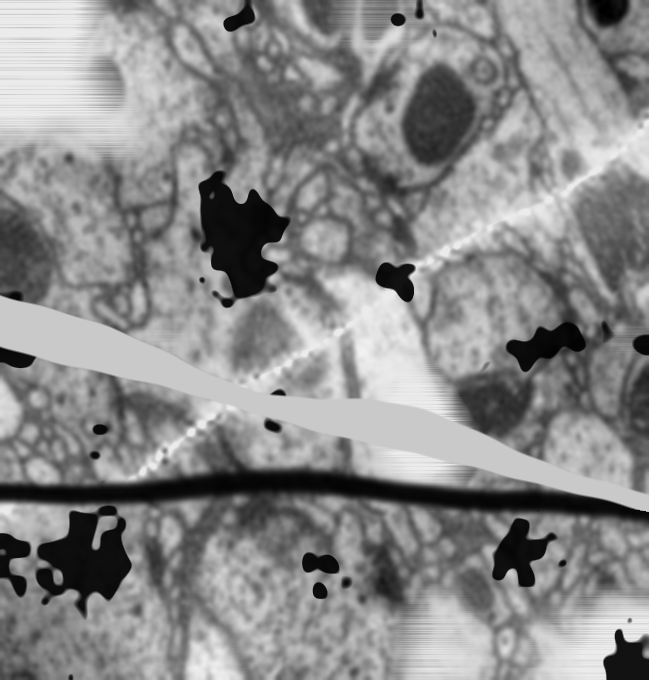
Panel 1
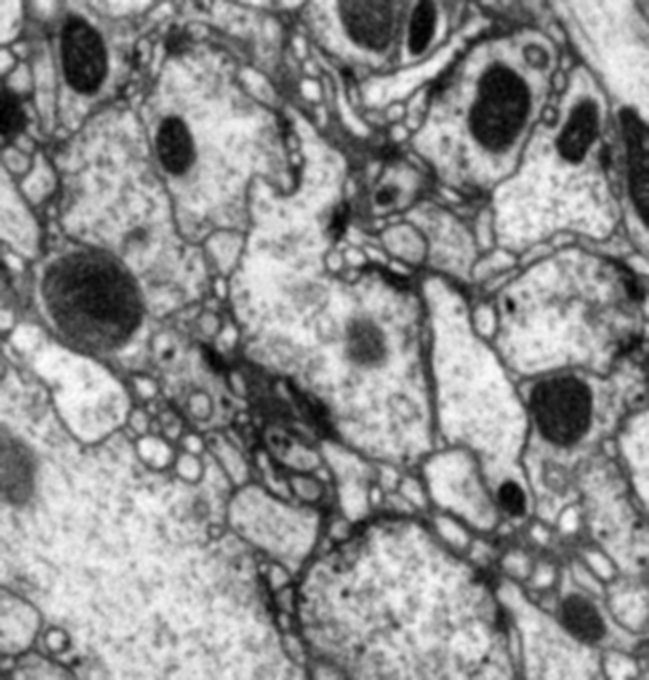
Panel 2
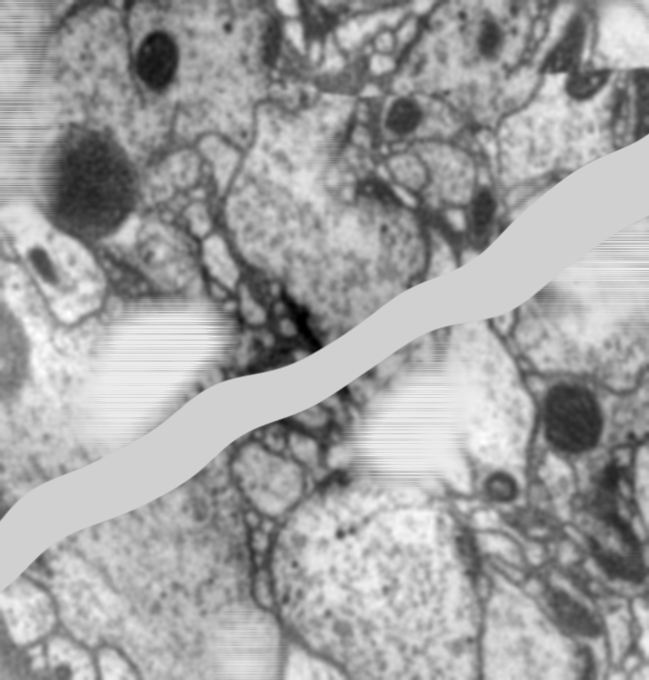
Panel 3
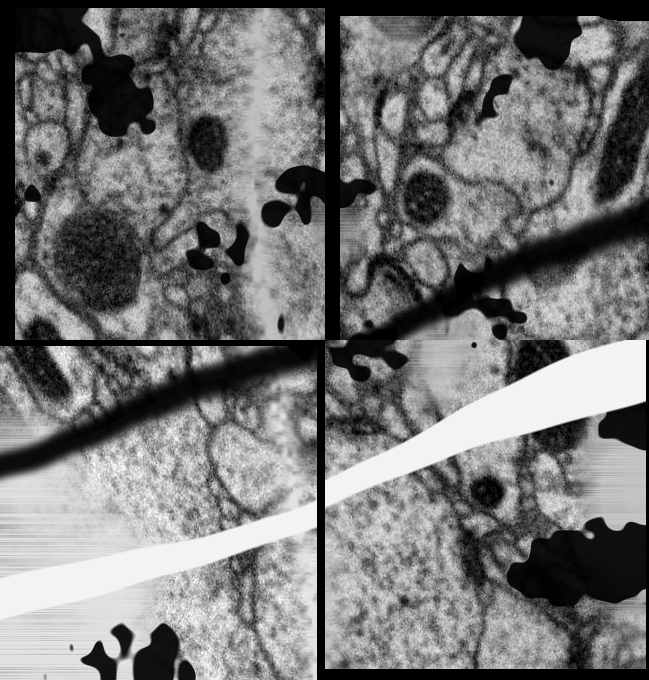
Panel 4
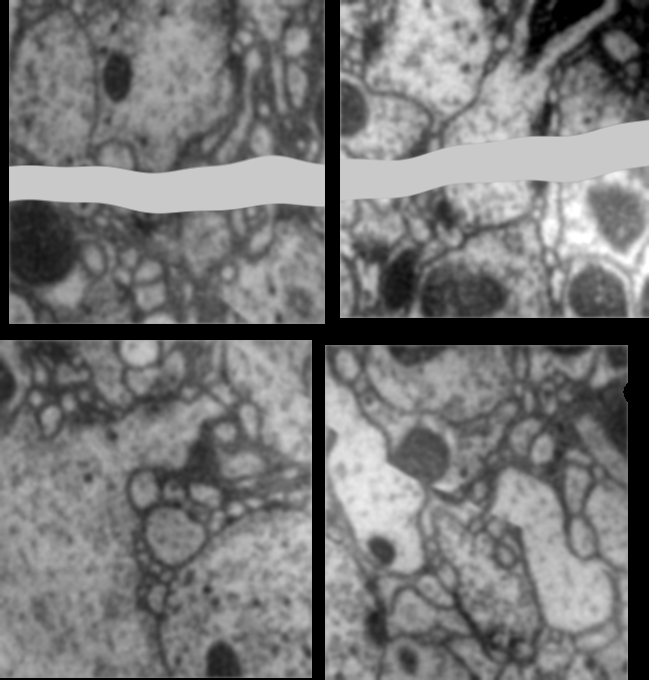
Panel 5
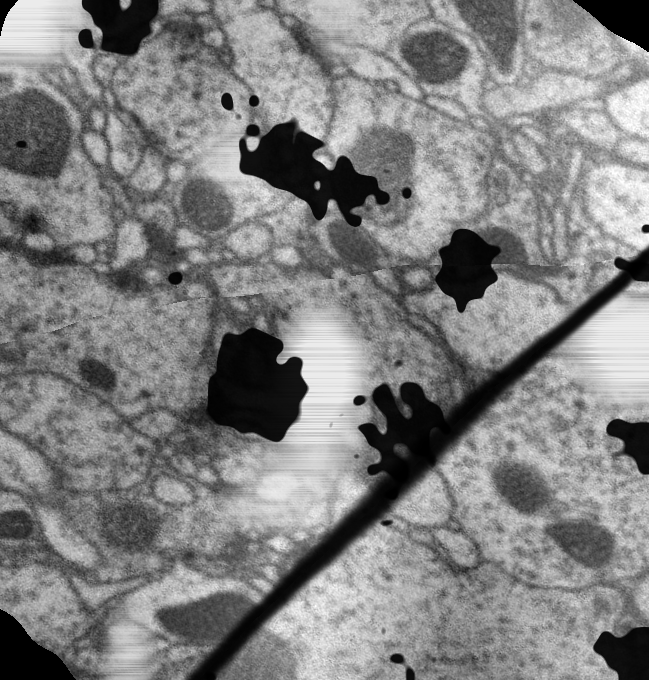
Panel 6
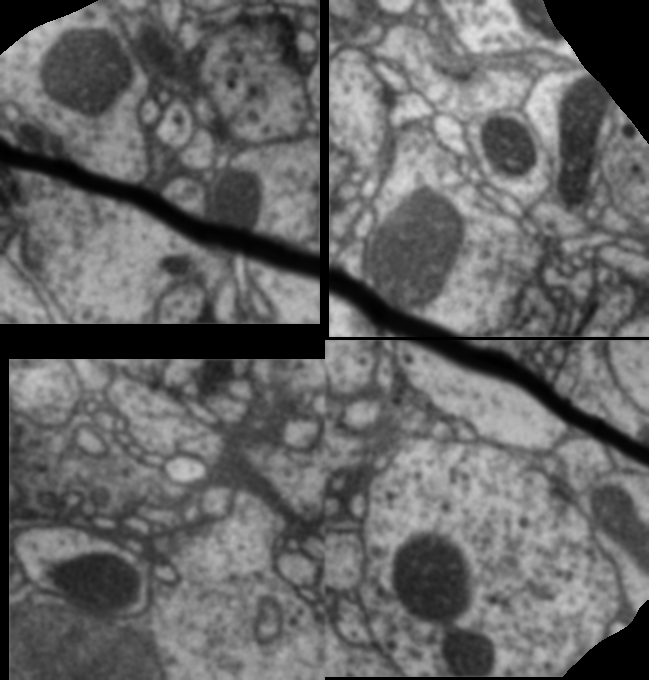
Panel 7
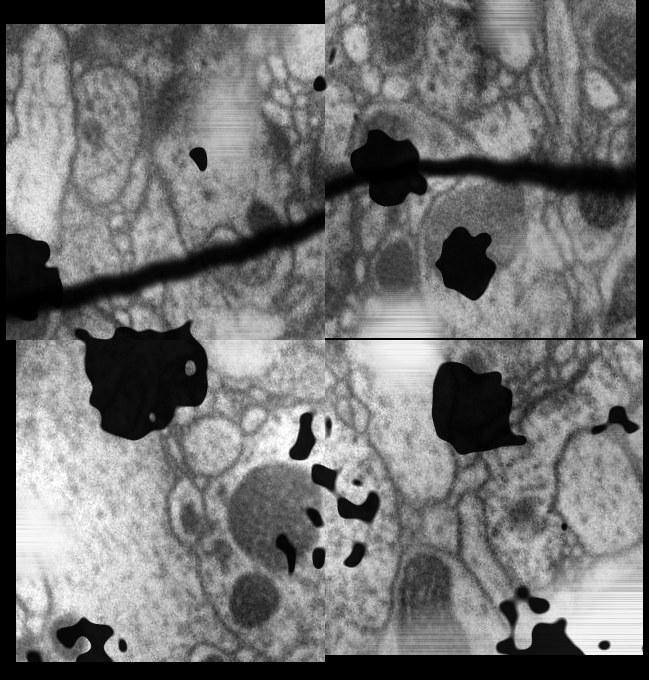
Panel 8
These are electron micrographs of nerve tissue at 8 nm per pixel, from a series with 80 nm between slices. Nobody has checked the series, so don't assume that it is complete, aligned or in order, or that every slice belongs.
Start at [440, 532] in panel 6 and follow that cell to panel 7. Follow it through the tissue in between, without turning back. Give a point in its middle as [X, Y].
[351, 622]

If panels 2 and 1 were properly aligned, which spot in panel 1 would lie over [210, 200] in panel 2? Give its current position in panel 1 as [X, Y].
[140, 172]

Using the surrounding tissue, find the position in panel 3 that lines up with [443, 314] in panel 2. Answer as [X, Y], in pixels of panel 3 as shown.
[433, 243]

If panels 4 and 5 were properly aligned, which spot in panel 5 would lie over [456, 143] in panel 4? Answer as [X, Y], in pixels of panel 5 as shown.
[369, 63]

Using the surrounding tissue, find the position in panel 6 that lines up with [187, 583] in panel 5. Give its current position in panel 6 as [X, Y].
[468, 518]

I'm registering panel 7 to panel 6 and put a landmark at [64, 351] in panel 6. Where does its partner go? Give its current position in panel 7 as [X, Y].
[28, 245]

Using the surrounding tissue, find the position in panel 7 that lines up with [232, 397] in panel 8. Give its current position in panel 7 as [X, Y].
[330, 511]

